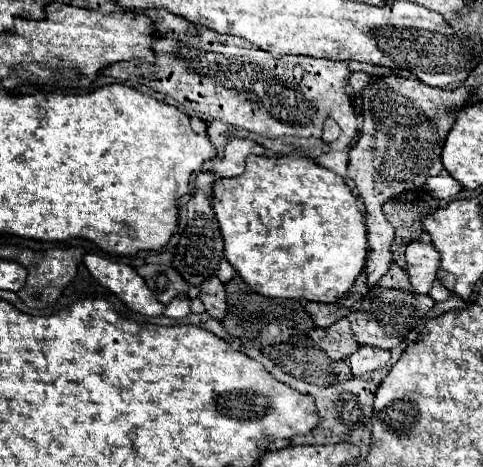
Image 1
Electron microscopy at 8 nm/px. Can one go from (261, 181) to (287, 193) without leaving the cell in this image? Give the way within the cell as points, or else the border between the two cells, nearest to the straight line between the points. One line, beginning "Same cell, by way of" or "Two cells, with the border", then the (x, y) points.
Same cell, by way of (280, 189)

